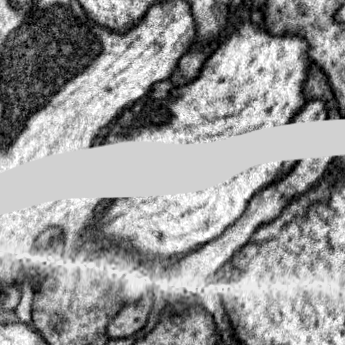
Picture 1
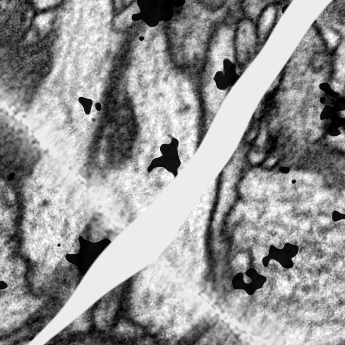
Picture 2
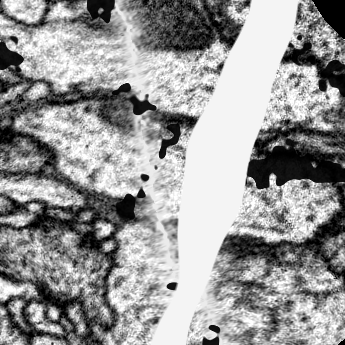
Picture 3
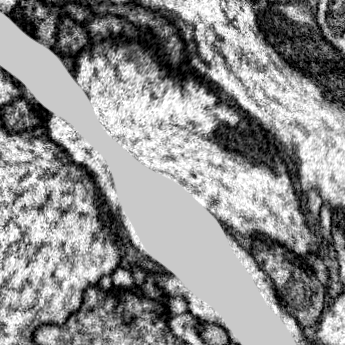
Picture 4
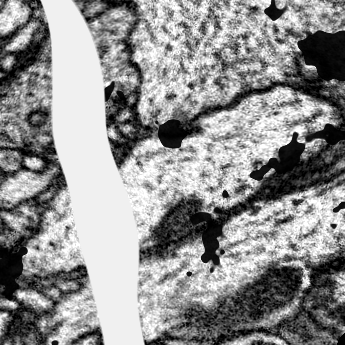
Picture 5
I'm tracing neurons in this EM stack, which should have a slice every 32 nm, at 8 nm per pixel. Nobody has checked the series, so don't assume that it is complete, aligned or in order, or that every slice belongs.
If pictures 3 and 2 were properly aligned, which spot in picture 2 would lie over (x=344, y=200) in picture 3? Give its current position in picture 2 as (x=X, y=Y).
(x=161, y=341)

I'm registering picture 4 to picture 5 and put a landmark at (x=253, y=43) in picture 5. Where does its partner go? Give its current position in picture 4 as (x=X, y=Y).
(x=21, y=170)

